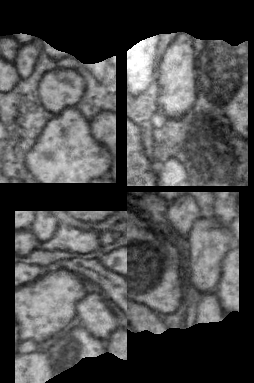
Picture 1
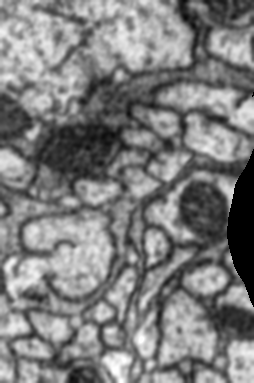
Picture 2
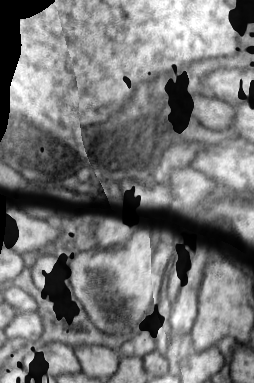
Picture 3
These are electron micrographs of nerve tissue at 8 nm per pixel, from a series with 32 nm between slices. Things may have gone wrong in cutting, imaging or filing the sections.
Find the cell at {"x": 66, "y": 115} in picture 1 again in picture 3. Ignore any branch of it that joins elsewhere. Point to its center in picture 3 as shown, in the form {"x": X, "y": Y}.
{"x": 118, "y": 287}

